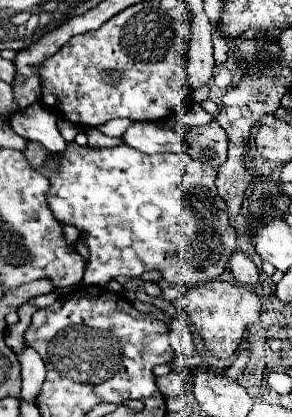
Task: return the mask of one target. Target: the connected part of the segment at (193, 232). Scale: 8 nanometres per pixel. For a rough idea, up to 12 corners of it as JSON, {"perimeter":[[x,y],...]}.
{"perimeter":[[68,142],[54,218],[90,250],[84,284],[196,286],[230,268],[216,168]]}

